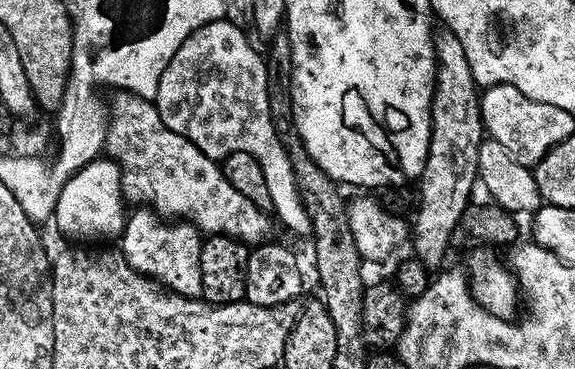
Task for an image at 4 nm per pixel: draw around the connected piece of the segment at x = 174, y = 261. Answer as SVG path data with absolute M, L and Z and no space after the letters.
M137 207L128 214L125 230L119 238L119 252L125 256L127 263L133 270L156 281L158 285L164 287L168 292L178 293L180 297L197 299L201 297L203 291L203 271L199 271L202 240L202 234L193 225L170 223L148 207Z

